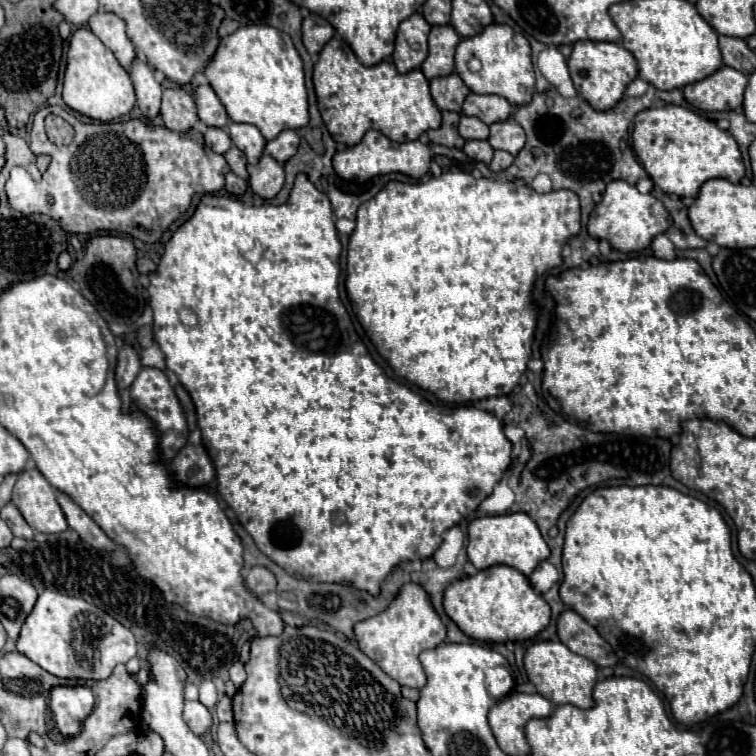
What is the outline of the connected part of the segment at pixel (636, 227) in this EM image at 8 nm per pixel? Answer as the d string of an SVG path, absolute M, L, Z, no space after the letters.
M613 181L603 193L603 199L591 211L587 231L595 239L605 239L614 249L624 253L641 251L649 247L651 239L671 227L671 217L663 203L655 199L651 193L643 195L635 185L625 181Z

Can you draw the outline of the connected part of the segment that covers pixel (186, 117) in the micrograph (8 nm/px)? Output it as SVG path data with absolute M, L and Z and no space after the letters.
M169 87L163 91L161 119L171 131L189 131L197 121L195 101L183 87Z

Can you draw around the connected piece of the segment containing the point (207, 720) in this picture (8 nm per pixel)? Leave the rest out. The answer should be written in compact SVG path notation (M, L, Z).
M185 701L183 719L195 735L203 735L211 727L211 713L201 701Z

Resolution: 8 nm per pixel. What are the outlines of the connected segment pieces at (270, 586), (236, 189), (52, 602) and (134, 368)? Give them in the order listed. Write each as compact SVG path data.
M251 567L245 573L245 583L247 583L249 591L255 593L255 595L263 595L263 593L275 591L275 587L277 587L275 575L265 567Z
M227 173L225 175L225 189L235 195L235 197L241 197L245 191L247 191L247 181L237 177L235 173Z
M49 589L39 595L33 611L25 619L17 639L17 649L55 677L95 681L107 679L115 665L127 663L137 655L133 633L117 619L85 599Z
M123 347L119 351L119 359L117 359L117 387L119 389L127 389L131 387L131 383L135 381L137 373L141 371L141 361L139 355L135 353L133 347Z

